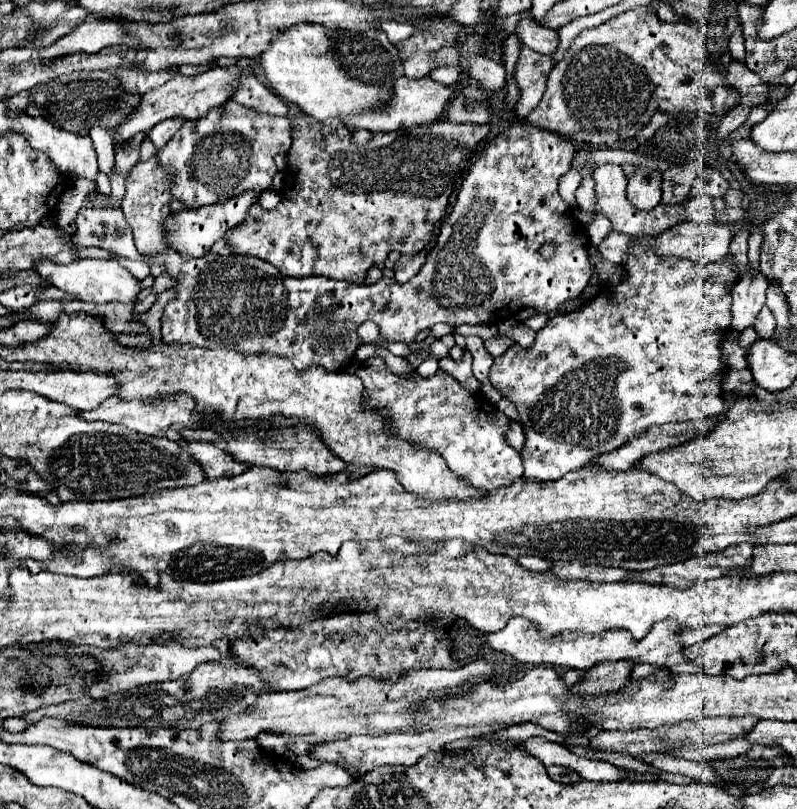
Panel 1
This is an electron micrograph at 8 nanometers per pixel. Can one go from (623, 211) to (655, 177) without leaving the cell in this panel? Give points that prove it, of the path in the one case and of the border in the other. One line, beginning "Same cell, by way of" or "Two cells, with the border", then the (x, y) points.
Two cells, with the border (628, 178), (626, 197), (637, 210), (649, 212), (662, 203)

